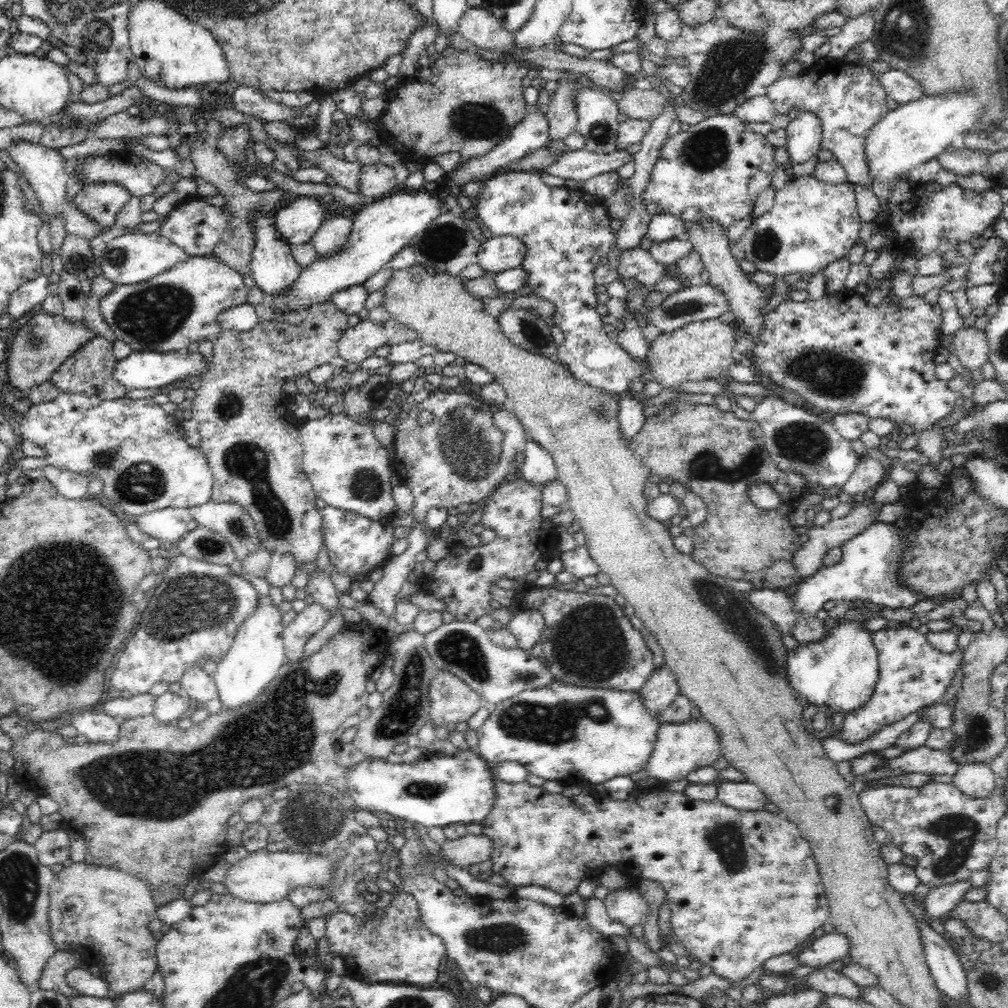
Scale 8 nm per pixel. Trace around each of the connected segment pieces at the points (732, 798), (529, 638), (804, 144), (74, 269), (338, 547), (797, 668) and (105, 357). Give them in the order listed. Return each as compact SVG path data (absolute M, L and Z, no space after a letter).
M718 781L718 800L736 810L762 810L767 803L766 795L751 782Z
M524 610L513 616L508 629L514 634L518 650L528 653L537 645L546 626L543 615L538 610Z
M800 110L800 114L785 130L788 136L785 148L790 157L790 165L808 162L821 149L822 120L817 112Z
M68 232L65 237L62 246L60 246L63 270L74 275L80 281L93 279L96 276L94 273L96 272L96 263L89 241Z
M326 505L319 513L322 515L321 533L326 545L328 560L333 568L346 576L368 575L380 568L392 557L392 544L395 541L390 524L378 522L354 511L347 511Z
M843 618L844 622L830 630L822 640L800 644L797 649L787 652L786 676L790 688L806 697L810 703L816 706L827 706L832 712L838 712L846 716L848 711L862 706L863 702L870 698L871 692L876 686L879 676L878 651L874 647L873 634L865 629L866 620L851 621Z
M96 336L72 353L51 375L51 380L61 393L84 394L103 400L120 400L125 398L129 388L114 377L116 362L117 359L114 358L112 351L112 341Z

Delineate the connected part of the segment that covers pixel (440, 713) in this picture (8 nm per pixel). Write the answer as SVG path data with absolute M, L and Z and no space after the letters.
M438 669L429 686L430 723L452 729L460 722L469 721L478 712L478 708L482 706L482 699L461 678L450 672Z

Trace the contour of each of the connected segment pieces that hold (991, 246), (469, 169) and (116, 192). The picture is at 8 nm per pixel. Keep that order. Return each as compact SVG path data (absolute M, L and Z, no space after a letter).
M994 235L993 238L985 240L982 248L976 250L976 254L968 262L969 268L965 274L967 280L965 288L999 281L996 274L992 271L992 264L996 262L1000 246L1002 245L1004 245L1004 242Z
M544 107L542 111L538 110L538 112L527 114L522 121L514 125L514 128L509 133L509 137L500 142L494 150L490 150L490 153L486 154L485 157L474 158L468 165L464 165L458 170L455 168L444 178L448 178L450 184L453 184L455 187L458 186L461 188L468 182L483 181L485 177L494 176L498 172L502 172L502 168L506 167L507 164L517 162L520 158L523 158L524 155L534 153L535 151L541 150L543 147L550 146L550 124L548 123L548 119L546 119L546 111L547 107Z
M88 182L80 188L73 203L99 228L111 228L116 214L132 195L117 182Z

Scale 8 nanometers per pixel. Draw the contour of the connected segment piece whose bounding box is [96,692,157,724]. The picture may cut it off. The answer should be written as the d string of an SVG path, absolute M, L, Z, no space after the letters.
M151 693L132 695L130 698L108 698L108 700L99 705L96 710L104 712L122 724L129 718L138 718L143 715L152 715L157 696Z

